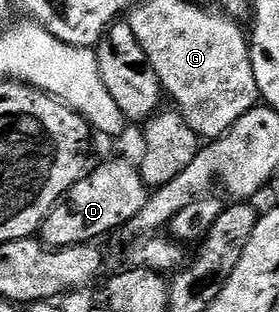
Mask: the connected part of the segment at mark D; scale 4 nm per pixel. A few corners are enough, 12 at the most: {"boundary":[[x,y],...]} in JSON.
{"boundary":[[107,160],[54,204],[47,247],[128,225],[149,189],[132,161]]}

